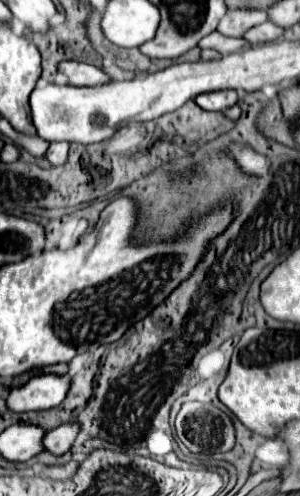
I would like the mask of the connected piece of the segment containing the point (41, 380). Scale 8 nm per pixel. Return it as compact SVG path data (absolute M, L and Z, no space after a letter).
M42 374L30 378L22 388L14 388L6 396L6 404L14 412L30 412L30 410L50 410L64 402L68 390L70 390L72 378L70 374L64 376L52 376Z

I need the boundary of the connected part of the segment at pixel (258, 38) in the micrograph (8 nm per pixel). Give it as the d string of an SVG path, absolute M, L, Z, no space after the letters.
M266 20L266 22L262 22L262 24L254 26L254 28L250 28L242 38L244 38L246 42L250 42L250 44L258 44L258 42L272 42L272 40L280 38L280 36L282 36L282 32L284 32L284 28L280 28L280 26L272 24L270 20Z

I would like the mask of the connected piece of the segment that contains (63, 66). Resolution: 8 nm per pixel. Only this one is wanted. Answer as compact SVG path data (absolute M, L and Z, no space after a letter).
M74 60L60 62L58 70L68 76L72 86L102 86L102 84L112 82L112 78L106 72L102 72L102 68L96 68L84 62L74 62Z

